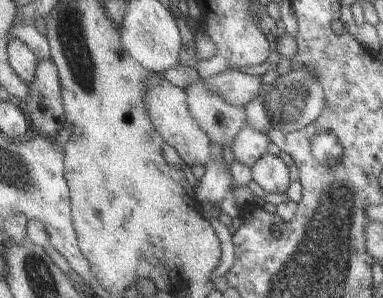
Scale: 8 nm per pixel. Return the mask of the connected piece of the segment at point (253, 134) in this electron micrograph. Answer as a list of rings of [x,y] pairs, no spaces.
[[[246,125],[237,136],[236,144],[232,150],[236,156],[236,161],[255,167],[255,164],[269,153],[271,143],[271,138],[266,131]]]

